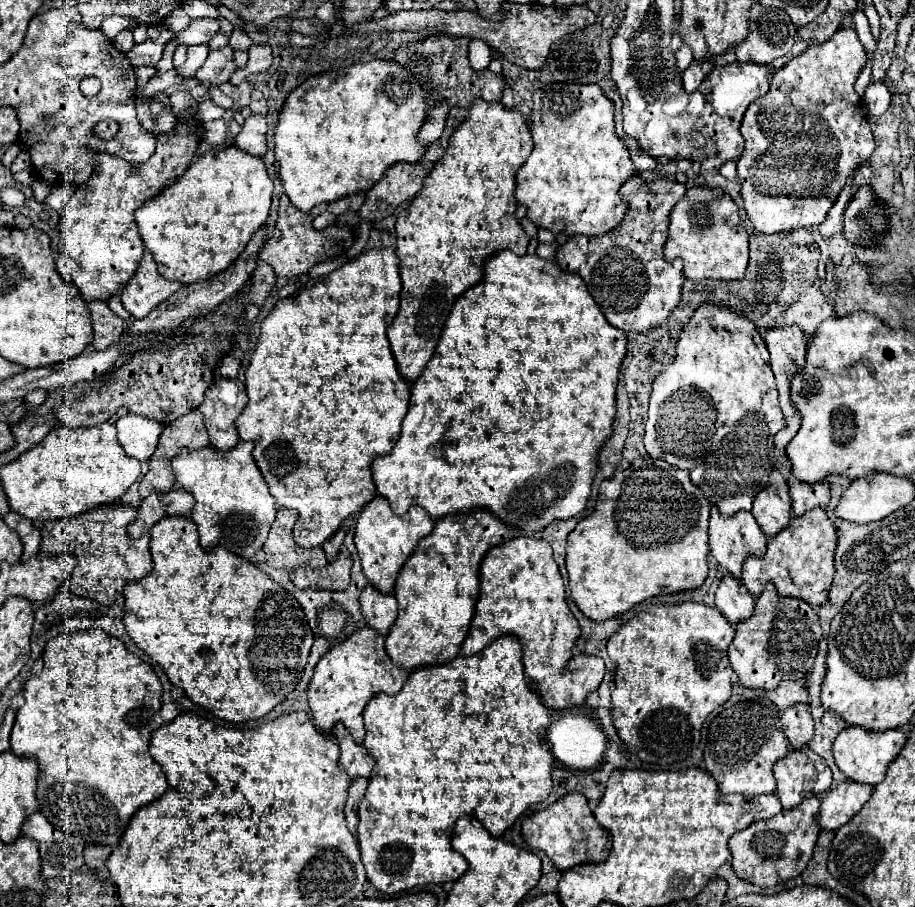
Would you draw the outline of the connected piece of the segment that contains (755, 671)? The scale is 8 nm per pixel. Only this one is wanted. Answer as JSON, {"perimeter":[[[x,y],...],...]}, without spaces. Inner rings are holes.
{"perimeter":[[[766,584],[764,592],[756,598],[752,616],[736,624],[728,658],[744,686],[774,690],[782,680],[798,680],[812,670],[820,638],[822,628],[812,606],[804,600],[780,596],[774,584]]]}

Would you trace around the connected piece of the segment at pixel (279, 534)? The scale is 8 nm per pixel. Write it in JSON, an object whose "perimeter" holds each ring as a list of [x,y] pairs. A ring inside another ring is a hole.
{"perimeter":[[[278,508],[276,520],[270,528],[270,534],[264,542],[266,562],[274,568],[322,568],[324,566],[324,550],[322,548],[300,548],[292,540],[292,526],[296,524],[296,512],[288,512],[288,508]]]}

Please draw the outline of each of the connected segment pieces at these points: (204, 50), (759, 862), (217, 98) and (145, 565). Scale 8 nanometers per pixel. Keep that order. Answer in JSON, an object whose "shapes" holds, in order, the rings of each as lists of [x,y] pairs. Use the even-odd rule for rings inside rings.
{"shapes":[[[[200,44],[200,46],[188,46],[188,60],[184,62],[182,68],[178,68],[178,74],[182,76],[192,76],[200,64],[204,64],[208,56],[208,46],[206,44]]],[[[810,796],[808,800],[804,800],[804,804],[798,804],[792,810],[782,810],[768,820],[756,820],[756,824],[750,824],[748,828],[736,832],[730,838],[734,872],[740,878],[764,888],[800,876],[808,860],[812,858],[812,850],[820,834],[820,826],[816,824],[818,808],[820,798]]],[[[212,86],[208,88],[211,99],[220,107],[225,110],[233,109],[233,101],[230,97],[226,96],[218,86]]],[[[104,504],[84,516],[64,520],[64,552],[72,552],[76,560],[76,572],[72,572],[68,589],[76,596],[98,600],[104,606],[116,602],[128,580],[144,578],[152,570],[150,556],[150,532],[144,532],[138,540],[132,540],[126,526],[136,518],[136,508],[126,504]]]]}

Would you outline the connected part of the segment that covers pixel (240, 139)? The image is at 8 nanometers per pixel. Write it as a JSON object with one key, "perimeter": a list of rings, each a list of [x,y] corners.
{"perimeter":[[[250,114],[242,124],[240,134],[234,138],[234,144],[252,156],[264,156],[266,152],[266,116]]]}

